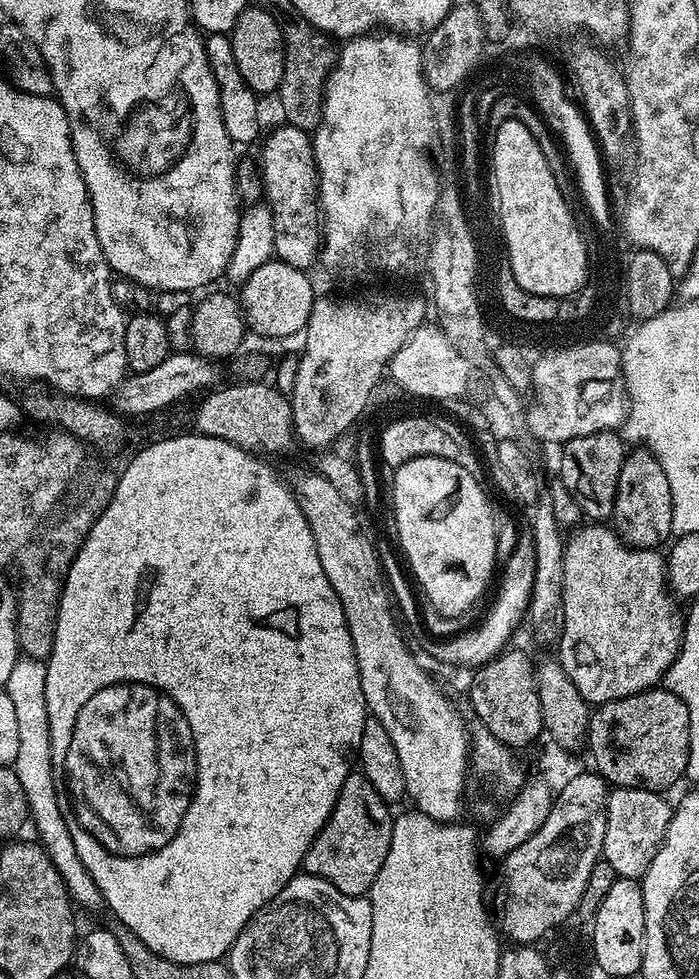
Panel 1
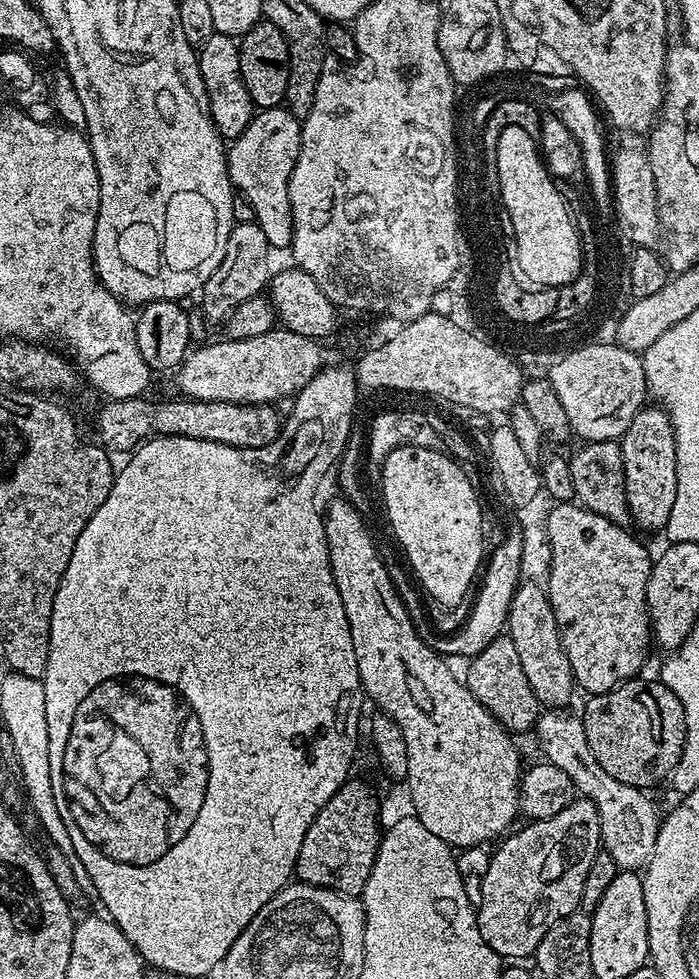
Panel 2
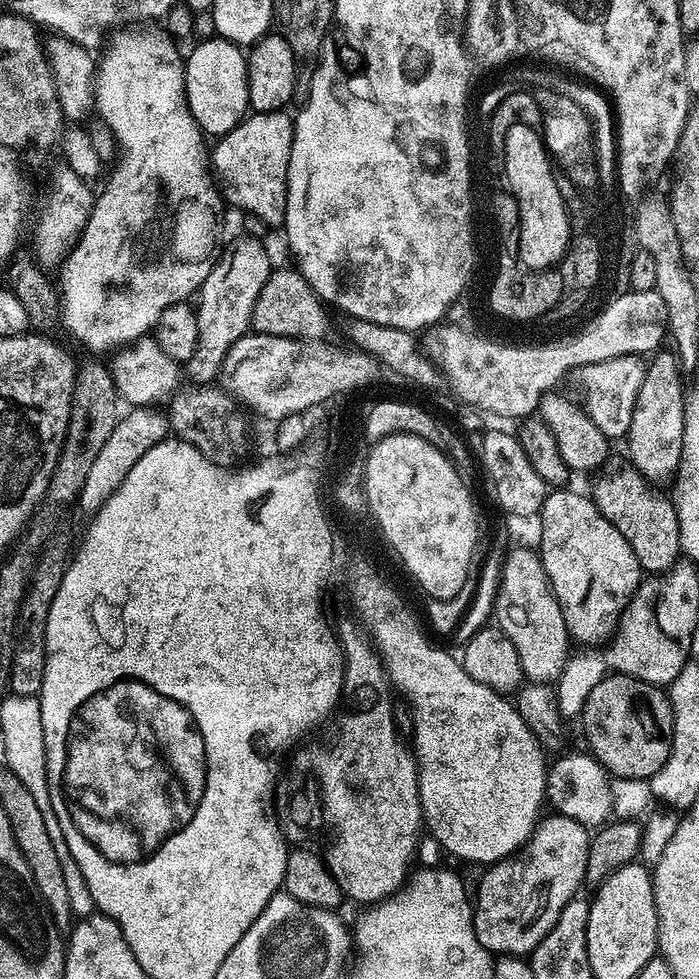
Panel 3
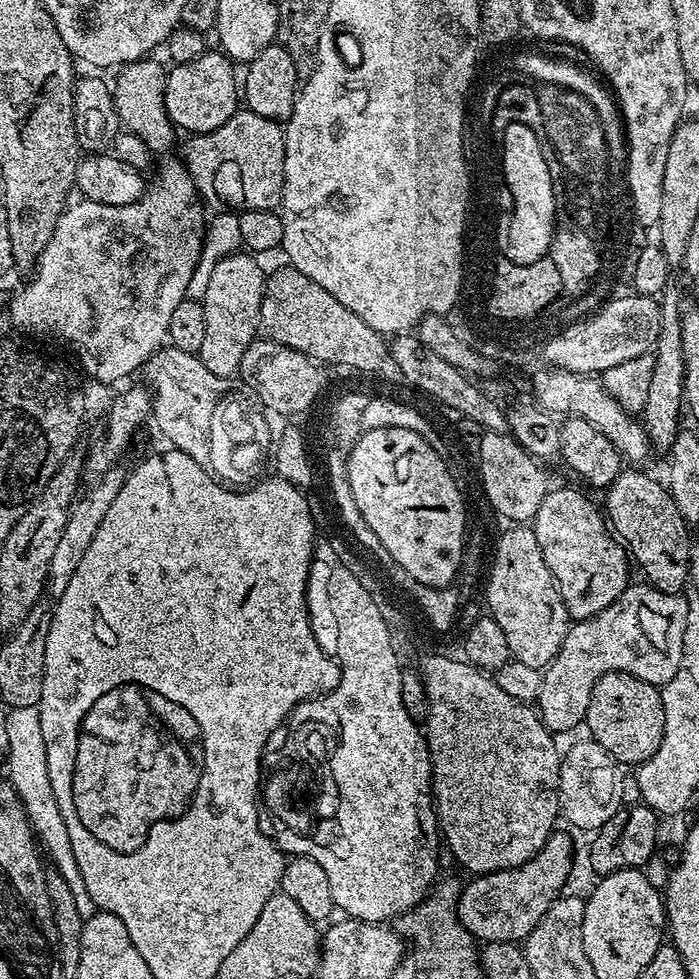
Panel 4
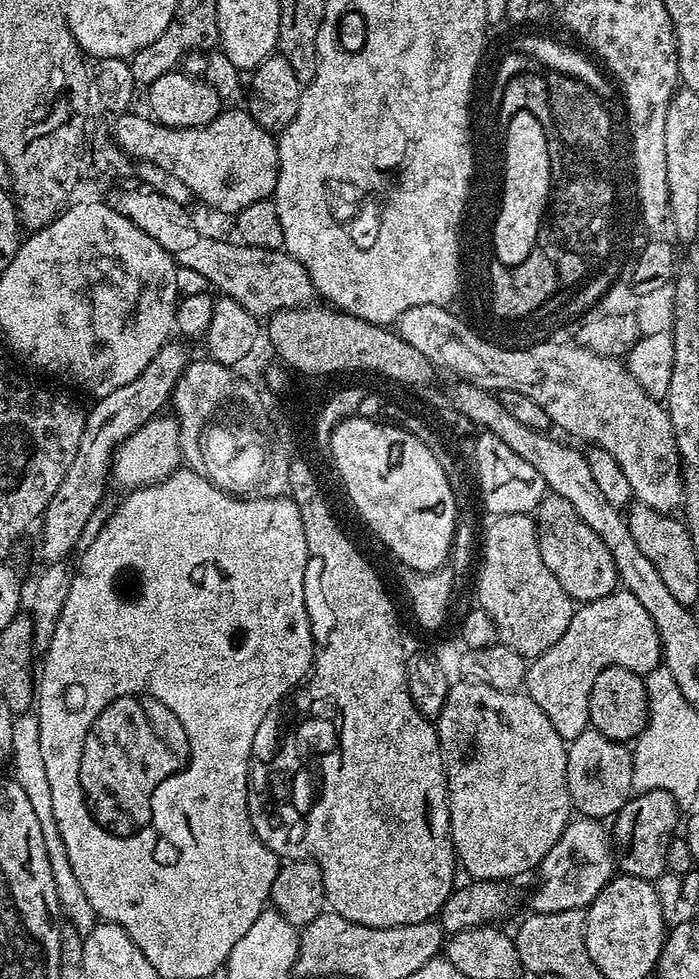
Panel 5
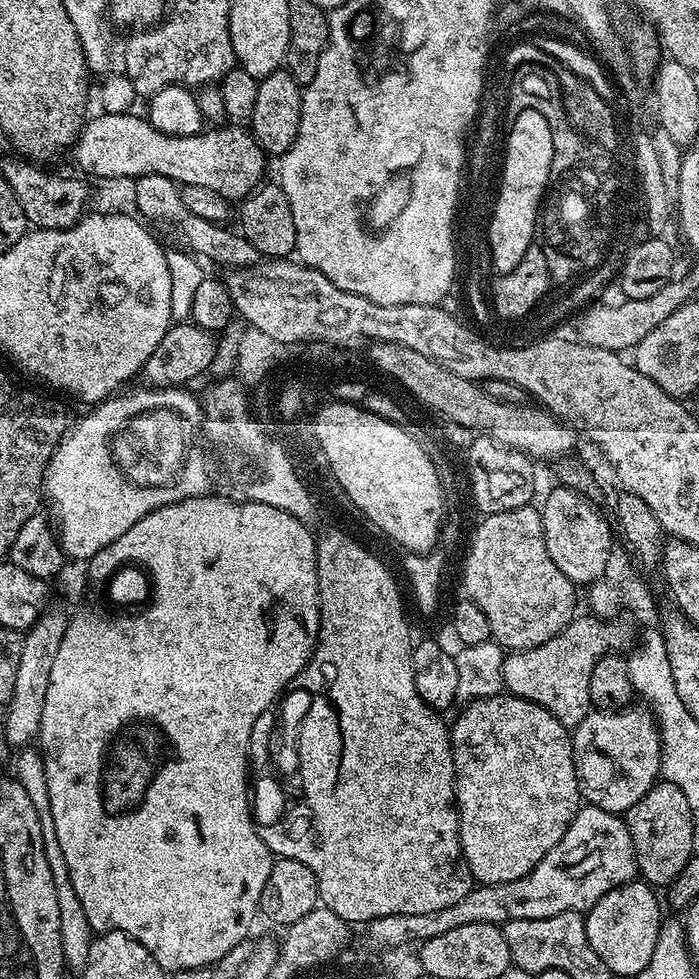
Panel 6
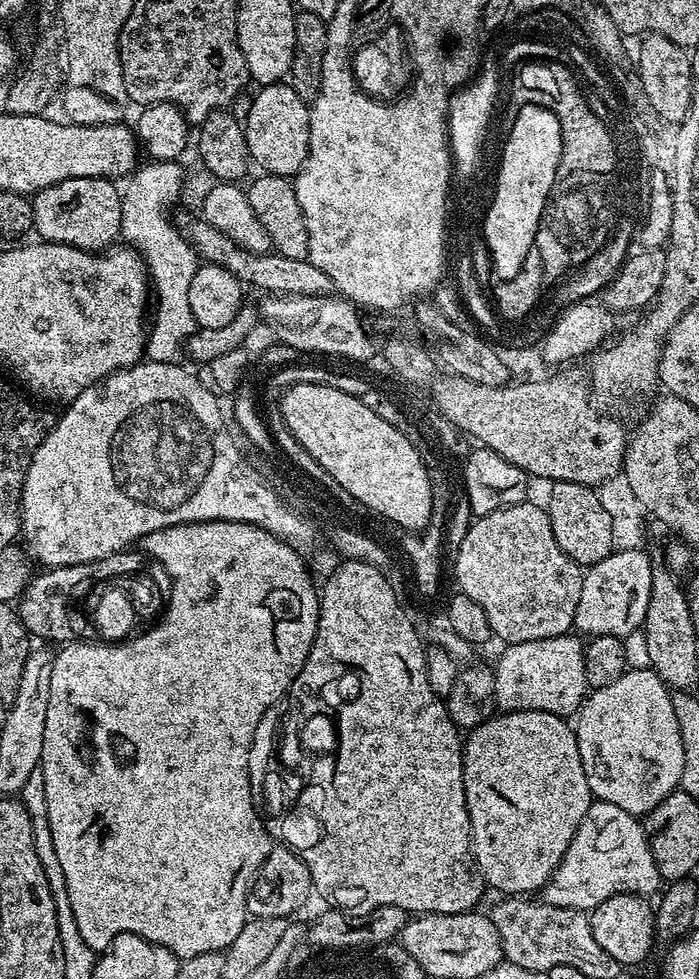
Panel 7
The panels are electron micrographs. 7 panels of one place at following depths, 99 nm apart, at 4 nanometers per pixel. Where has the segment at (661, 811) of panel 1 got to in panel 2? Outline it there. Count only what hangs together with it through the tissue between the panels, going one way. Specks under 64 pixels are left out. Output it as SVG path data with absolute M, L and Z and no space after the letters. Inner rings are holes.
M544 710L536 720L534 737L544 751L543 759L547 763L566 769L575 787L590 800L598 810L598 821L601 822L601 840L603 851L614 858L617 869L640 870L647 865L654 854L654 846L658 842L658 830L662 812L656 809L649 793L643 788L628 786L610 778L602 766L598 766L598 758L590 750L586 742L584 721L579 715L571 716L568 710Z

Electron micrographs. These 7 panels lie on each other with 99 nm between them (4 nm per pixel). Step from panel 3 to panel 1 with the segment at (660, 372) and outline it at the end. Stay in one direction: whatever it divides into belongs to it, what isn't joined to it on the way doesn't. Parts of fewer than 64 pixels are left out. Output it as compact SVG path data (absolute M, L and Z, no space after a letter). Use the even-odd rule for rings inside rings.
M636 446L636 448L625 455L622 462L622 470L618 474L618 490L616 491L616 501L614 502L614 510L610 517L611 523L614 525L614 531L621 540L630 548L651 548L659 549L659 544L667 545L672 531L672 495L670 494L670 482L666 478L666 470L662 470L662 466L658 462L658 458L652 451L644 446Z

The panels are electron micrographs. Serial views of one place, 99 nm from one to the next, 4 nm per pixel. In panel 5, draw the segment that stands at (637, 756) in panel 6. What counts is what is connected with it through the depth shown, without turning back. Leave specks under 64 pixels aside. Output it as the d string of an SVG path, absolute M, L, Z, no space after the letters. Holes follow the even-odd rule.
M601 732L582 733L568 744L566 786L570 790L573 809L581 817L601 822L615 817L634 792L631 751L621 741L606 738Z

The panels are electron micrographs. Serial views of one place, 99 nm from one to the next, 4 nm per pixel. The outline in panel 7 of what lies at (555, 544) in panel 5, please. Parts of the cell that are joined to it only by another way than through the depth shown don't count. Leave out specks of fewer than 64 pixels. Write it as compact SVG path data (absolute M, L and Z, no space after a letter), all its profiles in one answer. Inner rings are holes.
M555 481L548 492L546 511L550 518L550 530L554 530L554 542L575 564L589 566L602 562L613 552L611 546L611 518L599 502L596 488L578 482Z

